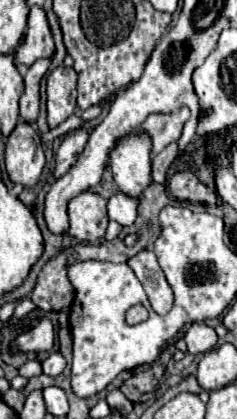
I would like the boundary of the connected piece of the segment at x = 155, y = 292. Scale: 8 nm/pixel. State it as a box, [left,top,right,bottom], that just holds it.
[126,249,174,315]

